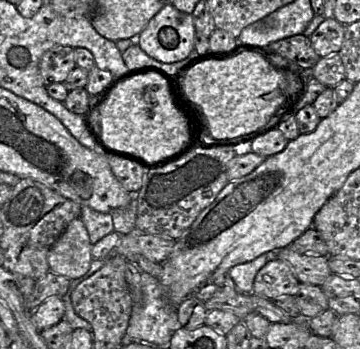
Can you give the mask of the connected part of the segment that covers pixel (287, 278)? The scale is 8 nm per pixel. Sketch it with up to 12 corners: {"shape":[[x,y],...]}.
{"shape":[[279,258],[256,274],[253,294],[295,296],[299,280]]}

